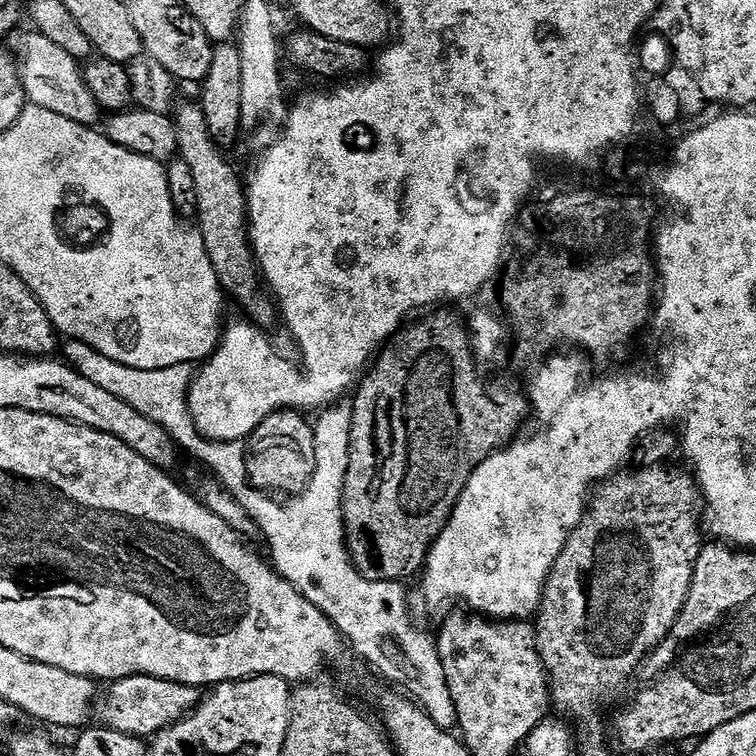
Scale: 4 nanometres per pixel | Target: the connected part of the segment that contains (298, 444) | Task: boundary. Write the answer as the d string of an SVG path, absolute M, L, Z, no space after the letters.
M277 410L252 431L246 441L244 457L248 481L252 483L252 487L269 494L299 494L312 483L312 476L316 473L316 429L300 416L303 415L296 410Z

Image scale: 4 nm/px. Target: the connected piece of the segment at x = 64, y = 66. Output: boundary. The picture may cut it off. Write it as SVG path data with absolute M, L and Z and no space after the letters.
M28 30L25 36L17 35L14 55L20 66L20 77L24 92L28 96L28 104L37 104L46 110L54 110L54 114L62 114L62 118L70 118L79 124L95 125L96 119L102 116L100 103L90 94L90 86L86 86L81 65L66 50L61 50L56 43L50 42L41 32Z

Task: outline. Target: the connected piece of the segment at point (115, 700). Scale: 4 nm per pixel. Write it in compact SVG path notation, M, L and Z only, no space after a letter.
M127 676L113 680L103 689L102 695L94 705L94 716L103 727L113 728L122 734L154 738L170 725L189 716L199 706L202 692L195 684L170 682L166 678L153 676Z

